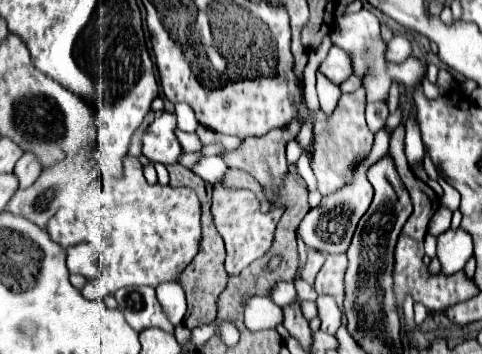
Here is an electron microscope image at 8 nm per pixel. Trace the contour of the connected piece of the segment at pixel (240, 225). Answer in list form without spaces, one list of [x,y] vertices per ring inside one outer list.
[[[222,182],[213,185],[212,216],[218,232],[226,242],[226,272],[240,274],[248,264],[262,258],[274,238],[274,228],[278,224],[284,207],[274,207],[268,212],[260,211],[260,202],[249,190],[230,190]]]

